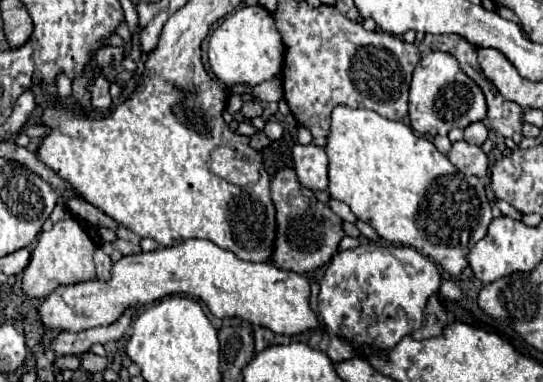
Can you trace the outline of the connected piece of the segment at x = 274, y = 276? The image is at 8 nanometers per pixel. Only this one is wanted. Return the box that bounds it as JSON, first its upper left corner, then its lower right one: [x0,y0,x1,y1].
[38,239,320,335]

